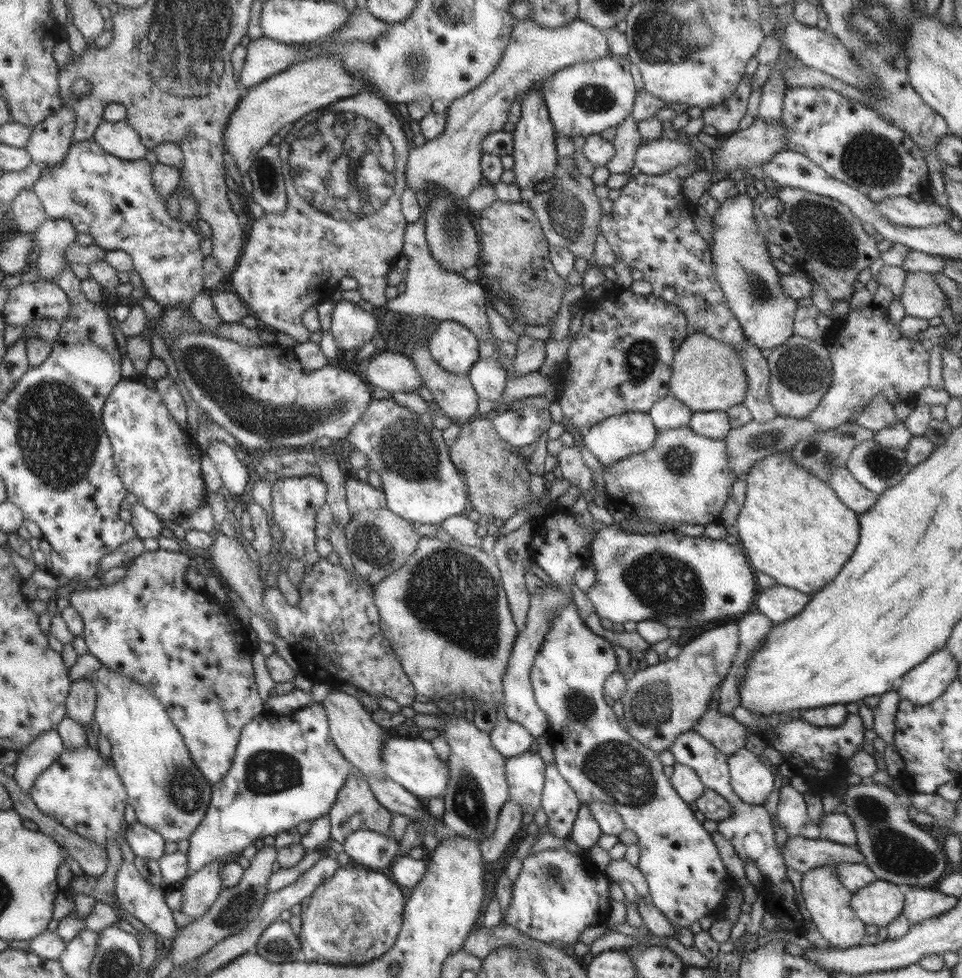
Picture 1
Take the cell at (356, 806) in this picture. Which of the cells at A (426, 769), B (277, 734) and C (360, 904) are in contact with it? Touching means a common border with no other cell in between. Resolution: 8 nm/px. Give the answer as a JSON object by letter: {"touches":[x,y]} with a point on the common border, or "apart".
{"A":"apart","B":{"touches":[369,788]},"C":"apart"}

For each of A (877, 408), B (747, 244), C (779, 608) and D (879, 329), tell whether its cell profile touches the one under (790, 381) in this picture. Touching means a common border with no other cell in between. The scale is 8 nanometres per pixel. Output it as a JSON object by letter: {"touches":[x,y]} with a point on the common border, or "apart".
{"A":"apart","B":{"touches":[781,343]},"C":"apart","D":{"touches":[831,377]}}

